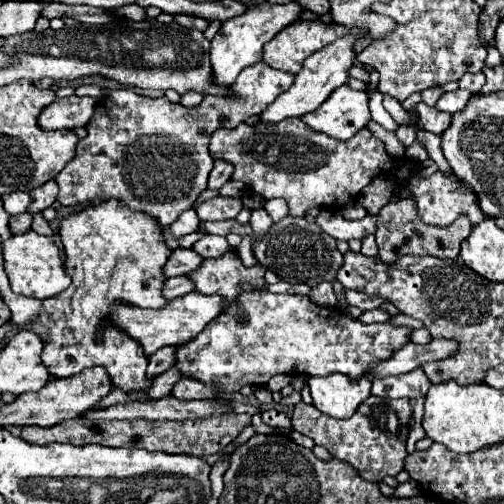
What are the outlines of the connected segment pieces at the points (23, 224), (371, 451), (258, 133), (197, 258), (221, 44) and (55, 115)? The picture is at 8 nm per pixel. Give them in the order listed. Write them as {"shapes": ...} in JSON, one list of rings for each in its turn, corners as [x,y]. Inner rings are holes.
{"shapes":[[[[21,213],[17,217],[11,217],[9,221],[9,227],[13,231],[13,235],[23,235],[31,229],[31,223],[33,223],[33,217],[29,213]]],[[[369,397],[361,403],[357,413],[351,419],[333,419],[325,413],[319,413],[317,407],[299,403],[293,411],[293,429],[311,437],[315,445],[323,445],[335,459],[347,461],[349,465],[357,467],[357,473],[367,481],[379,483],[385,475],[395,477],[403,469],[403,461],[407,457],[407,435],[409,435],[409,419],[413,415],[411,401],[405,399],[381,399]]],[[[285,119],[281,123],[257,123],[247,125],[241,123],[235,129],[219,129],[211,137],[211,155],[215,159],[225,159],[235,165],[235,173],[231,179],[245,183],[251,191],[259,193],[265,199],[281,197],[289,203],[291,215],[305,215],[311,207],[335,207],[341,209],[343,205],[351,203],[365,185],[369,185],[377,175],[387,173],[393,169],[395,162],[404,162],[391,159],[383,147],[383,143],[365,127],[349,141],[337,141],[327,137],[325,133],[309,129],[301,119]]],[[[175,249],[165,265],[165,275],[167,277],[177,277],[177,275],[187,275],[199,269],[203,263],[203,257],[195,253],[193,249]]],[[[291,1],[287,5],[273,5],[273,3],[261,3],[255,7],[249,7],[245,13],[223,21],[221,29],[211,41],[211,65],[213,65],[213,79],[219,85],[233,85],[241,69],[261,61],[263,57],[263,45],[271,41],[283,27],[295,23],[303,13],[303,7],[297,5],[297,1]]],[[[65,97],[65,99],[55,99],[49,103],[37,123],[41,129],[47,131],[57,131],[57,129],[75,129],[75,127],[85,127],[89,119],[93,117],[95,111],[95,99],[93,97]]]]}

